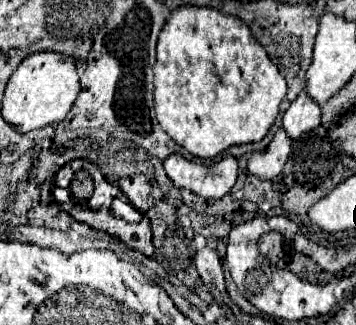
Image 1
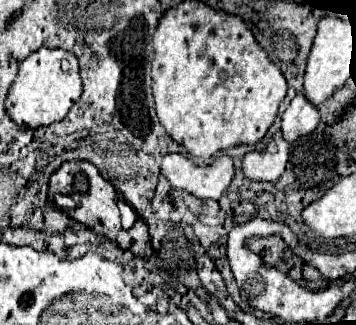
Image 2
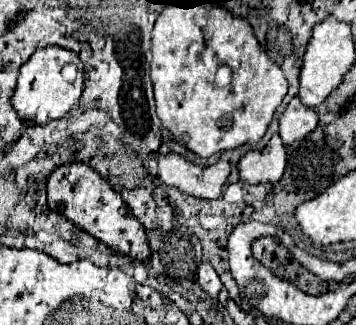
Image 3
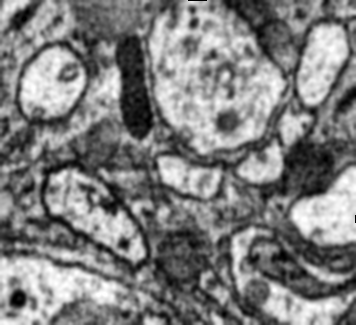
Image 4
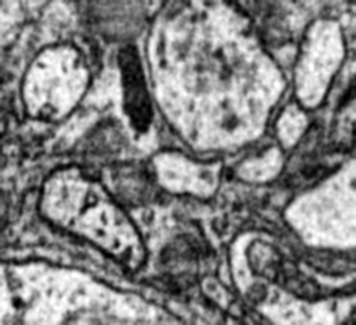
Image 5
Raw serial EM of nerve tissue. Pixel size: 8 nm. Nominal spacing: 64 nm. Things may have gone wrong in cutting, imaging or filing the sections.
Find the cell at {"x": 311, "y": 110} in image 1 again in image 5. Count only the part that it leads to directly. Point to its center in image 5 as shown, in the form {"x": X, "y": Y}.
{"x": 293, "y": 123}

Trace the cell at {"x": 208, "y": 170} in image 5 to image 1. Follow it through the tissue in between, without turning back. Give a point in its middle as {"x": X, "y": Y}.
{"x": 212, "y": 182}

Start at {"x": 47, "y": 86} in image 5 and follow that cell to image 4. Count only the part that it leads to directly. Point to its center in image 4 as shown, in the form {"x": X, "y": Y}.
{"x": 45, "y": 96}

